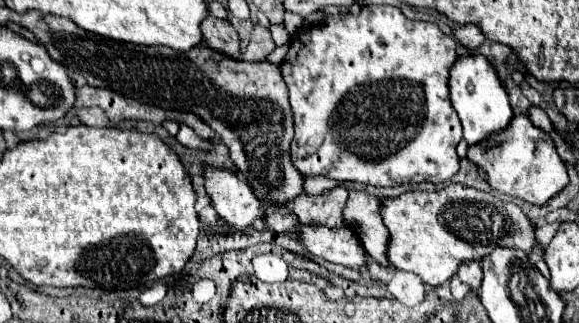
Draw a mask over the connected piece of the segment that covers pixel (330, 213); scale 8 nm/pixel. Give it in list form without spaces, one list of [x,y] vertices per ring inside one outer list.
[[[341,185],[321,195],[303,193],[293,201],[293,213],[297,215],[299,223],[323,221],[323,225],[343,225],[343,201],[347,201],[347,189]]]

